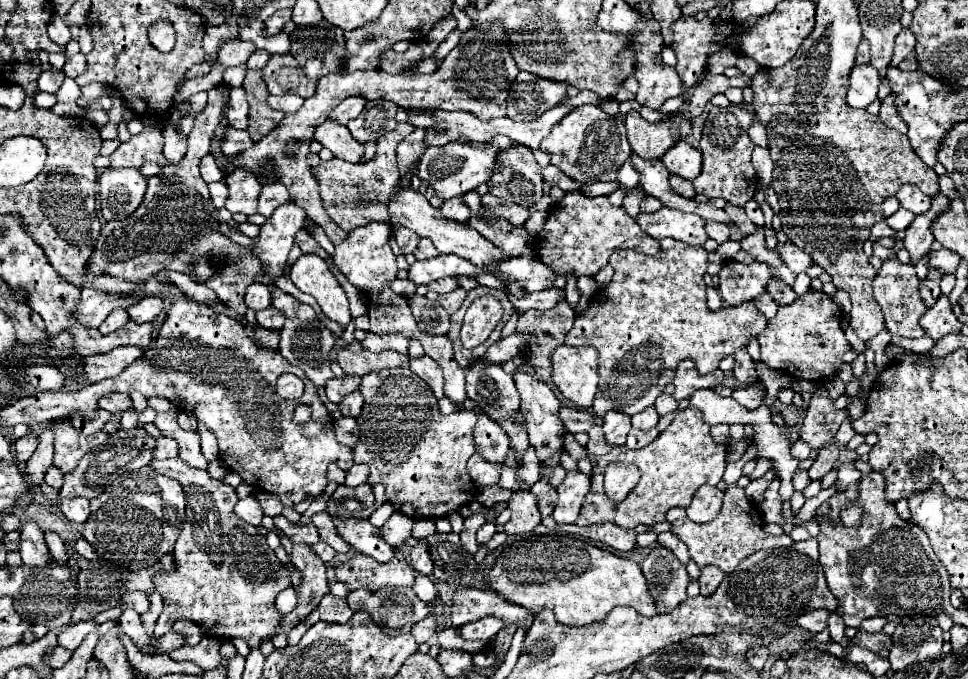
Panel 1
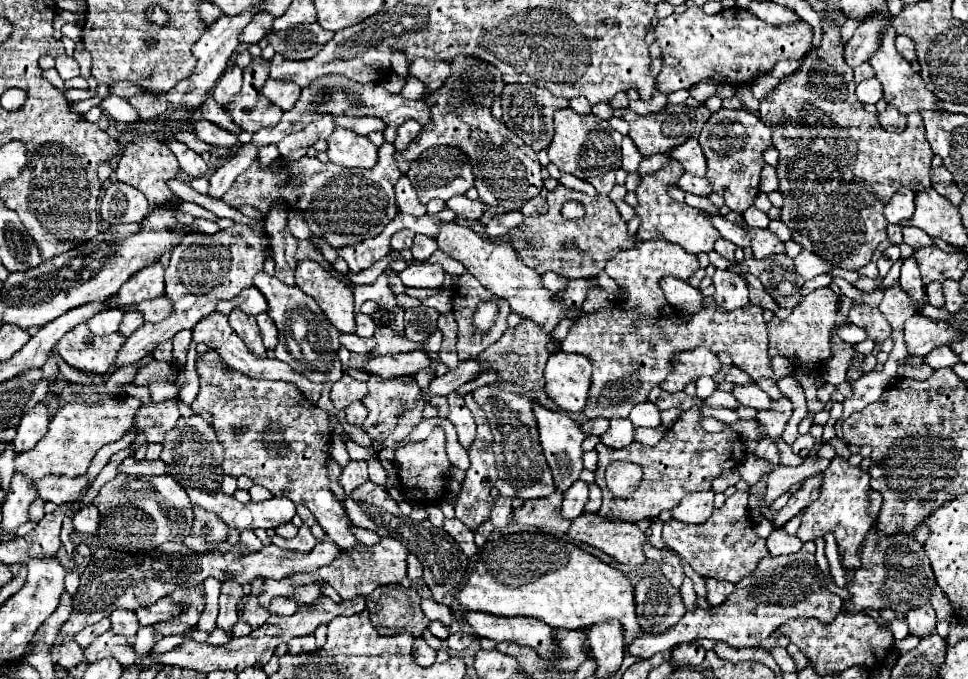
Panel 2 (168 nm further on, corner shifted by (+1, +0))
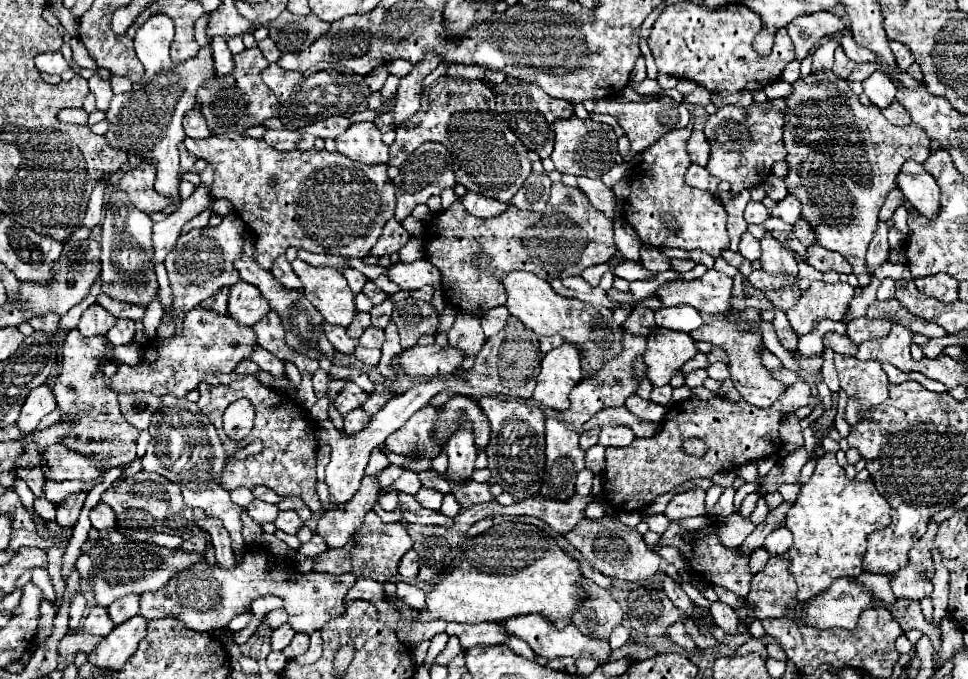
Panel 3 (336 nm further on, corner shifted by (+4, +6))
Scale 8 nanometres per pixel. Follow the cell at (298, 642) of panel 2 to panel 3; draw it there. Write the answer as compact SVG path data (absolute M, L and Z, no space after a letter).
M296 634L296 636L292 638L292 642L290 642L282 652L284 652L284 656L290 660L290 658L294 658L294 656L304 654L304 652L308 650L308 644L310 644L310 636L308 636L308 634Z

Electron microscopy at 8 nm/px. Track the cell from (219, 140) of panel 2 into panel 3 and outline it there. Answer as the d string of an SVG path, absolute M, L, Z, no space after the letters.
M194 108L192 112L188 112L184 116L184 132L188 138L208 138L212 132L208 130L206 122L204 122L204 116L200 114L198 108Z

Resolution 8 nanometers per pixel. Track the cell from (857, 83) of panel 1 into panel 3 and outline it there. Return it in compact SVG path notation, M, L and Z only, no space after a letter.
M874 72L862 84L870 102L878 108L888 108L896 100L896 86L884 72Z

